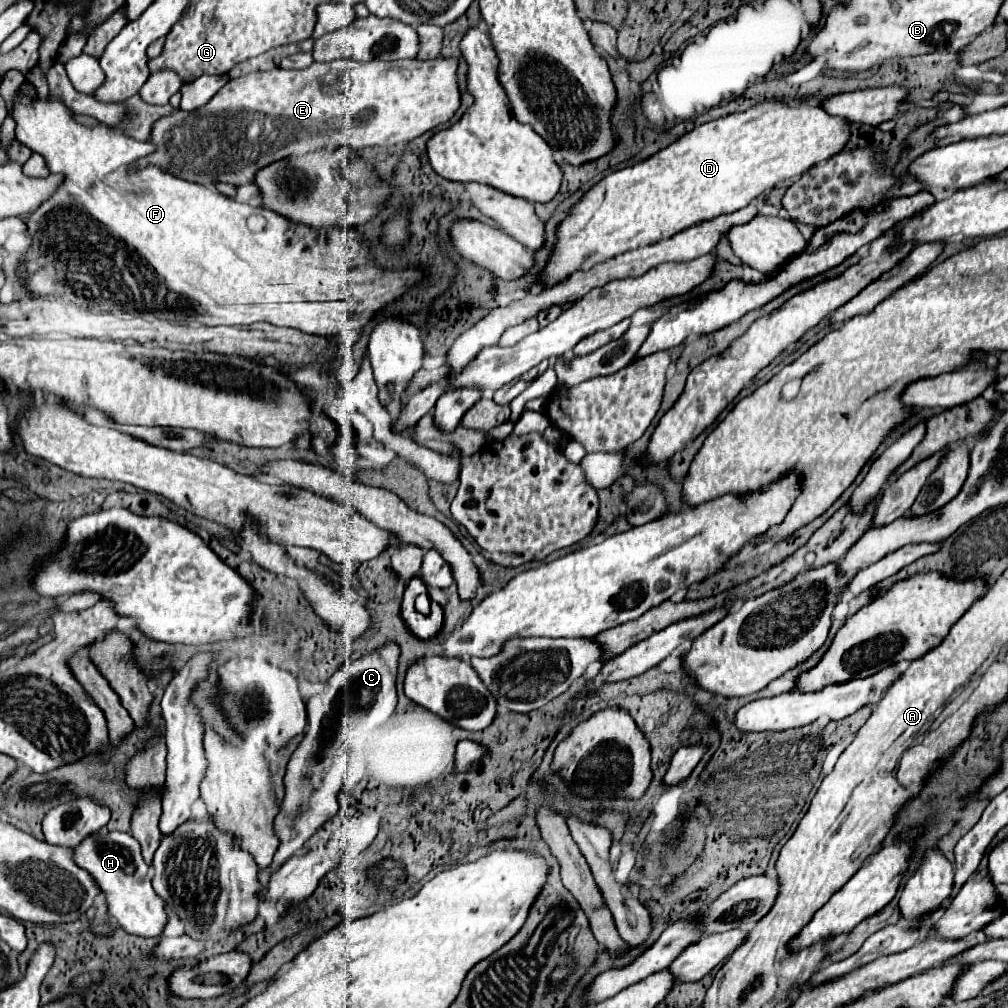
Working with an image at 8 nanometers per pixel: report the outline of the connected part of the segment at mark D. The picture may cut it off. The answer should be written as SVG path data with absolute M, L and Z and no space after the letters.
M814 97L808 103L760 103L744 113L720 117L692 129L648 159L606 175L576 201L566 219L556 227L552 255L536 277L536 285L548 289L566 281L574 271L588 271L588 267L596 267L608 259L614 259L616 255L668 239L670 235L676 235L698 221L738 211L754 197L774 189L778 183L796 179L812 165L830 159L834 153L842 151L850 131L846 121L830 117L820 109L820 99L822 97Z

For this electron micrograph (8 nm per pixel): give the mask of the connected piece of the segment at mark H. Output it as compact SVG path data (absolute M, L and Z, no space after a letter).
M96 831L72 849L72 857L76 865L88 871L100 887L108 905L108 913L118 923L118 927L132 935L144 937L156 937L162 933L168 919L164 901L152 887L150 867L144 863L140 845L132 835L122 831Z

